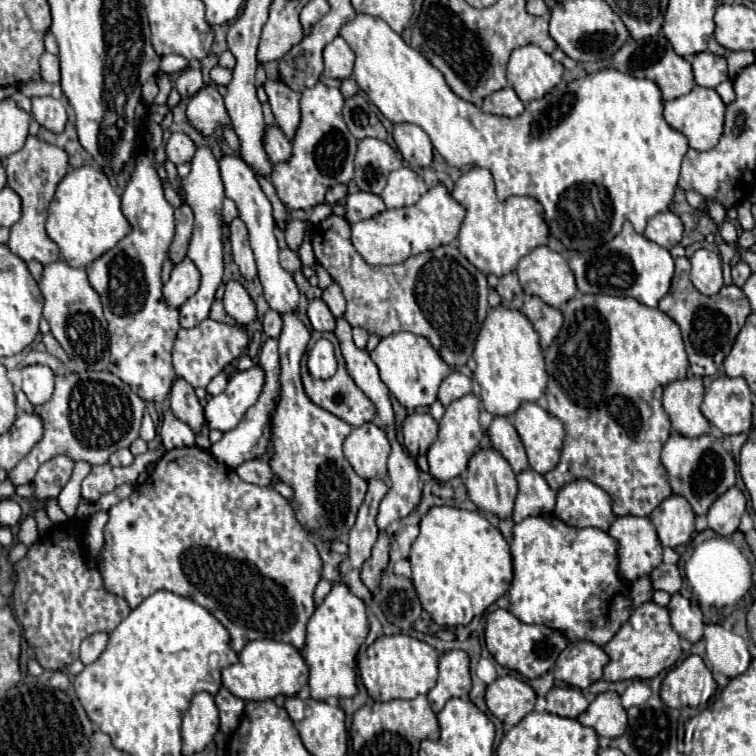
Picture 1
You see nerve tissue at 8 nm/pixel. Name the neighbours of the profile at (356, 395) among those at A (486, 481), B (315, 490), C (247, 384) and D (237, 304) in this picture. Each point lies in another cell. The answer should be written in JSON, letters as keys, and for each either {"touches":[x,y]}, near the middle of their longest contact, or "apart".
{"A":"apart","B":{"touches":[315,403]},"C":"apart","D":"apart"}

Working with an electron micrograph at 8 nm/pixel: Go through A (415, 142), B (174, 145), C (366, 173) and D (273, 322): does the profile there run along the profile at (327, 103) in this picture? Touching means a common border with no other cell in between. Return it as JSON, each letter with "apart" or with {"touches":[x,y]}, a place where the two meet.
{"A":"apart","B":"apart","C":{"touches":[353,161]},"D":"apart"}

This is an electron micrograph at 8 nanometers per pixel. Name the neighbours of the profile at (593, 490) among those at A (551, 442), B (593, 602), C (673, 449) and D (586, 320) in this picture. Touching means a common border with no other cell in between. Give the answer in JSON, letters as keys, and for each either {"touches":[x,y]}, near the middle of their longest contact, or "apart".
{"A":"apart","B":{"touches":[578,526]},"C":"apart","D":{"touches":[596,485]}}

